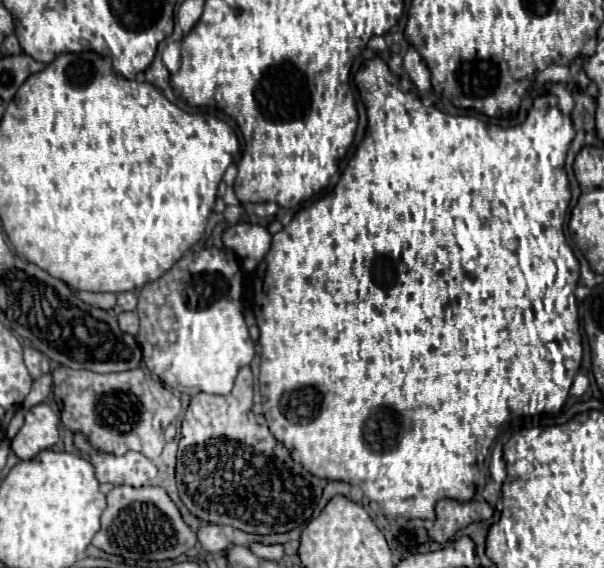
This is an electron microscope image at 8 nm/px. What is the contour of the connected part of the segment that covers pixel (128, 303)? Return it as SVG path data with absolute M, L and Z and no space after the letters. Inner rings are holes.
M121 292L121 294L117 294L117 304L113 310L119 314L125 310L135 310L135 306L137 306L135 292Z

